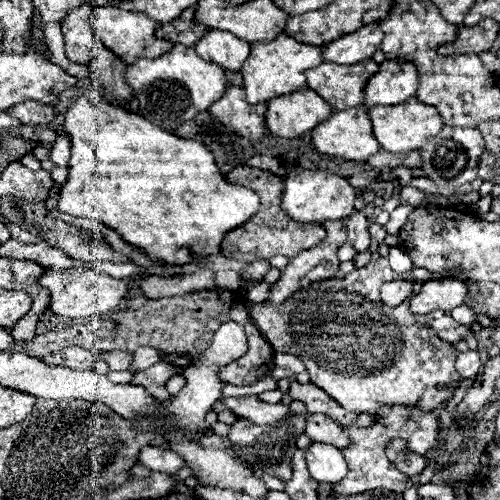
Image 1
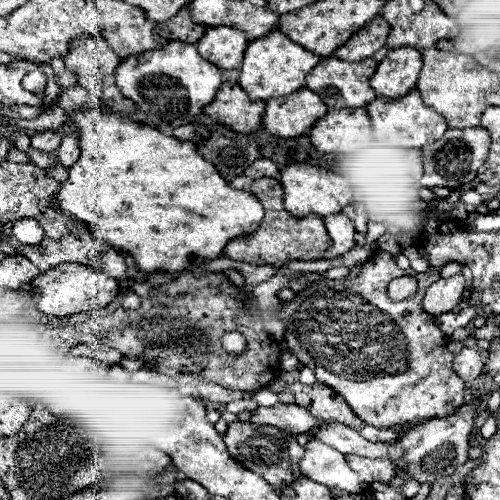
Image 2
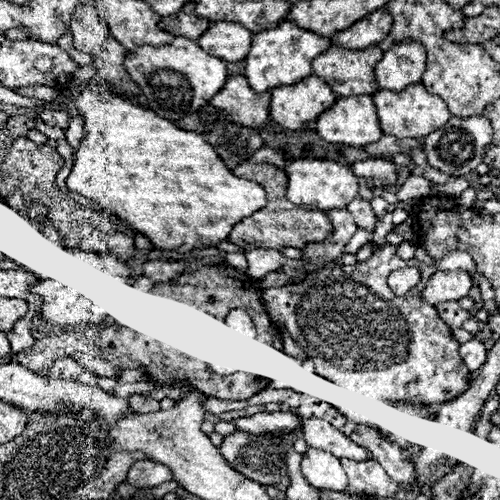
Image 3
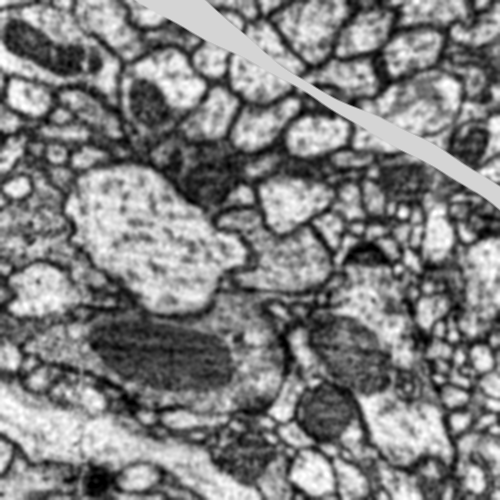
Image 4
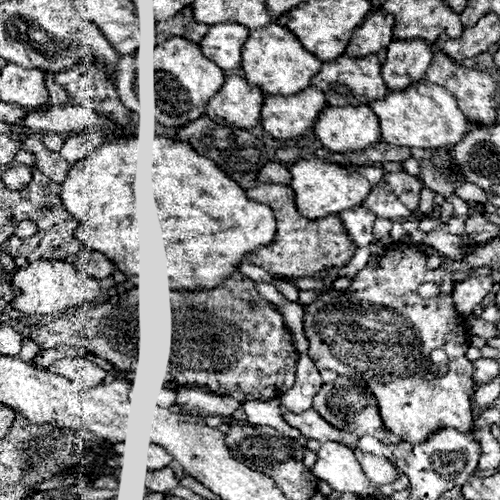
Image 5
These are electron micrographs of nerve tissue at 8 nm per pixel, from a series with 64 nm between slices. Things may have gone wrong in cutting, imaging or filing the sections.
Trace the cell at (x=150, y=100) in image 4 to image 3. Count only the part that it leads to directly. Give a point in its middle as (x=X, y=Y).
(x=177, y=80)

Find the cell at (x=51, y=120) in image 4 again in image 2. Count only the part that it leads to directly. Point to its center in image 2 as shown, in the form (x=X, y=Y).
(x=66, y=79)

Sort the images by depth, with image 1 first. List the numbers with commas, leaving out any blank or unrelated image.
1, 3, 2, 5, 4

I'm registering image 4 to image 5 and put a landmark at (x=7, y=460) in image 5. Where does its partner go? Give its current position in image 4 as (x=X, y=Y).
(x=4, y=496)

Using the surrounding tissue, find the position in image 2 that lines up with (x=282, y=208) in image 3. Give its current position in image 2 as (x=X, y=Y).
(x=277, y=217)

